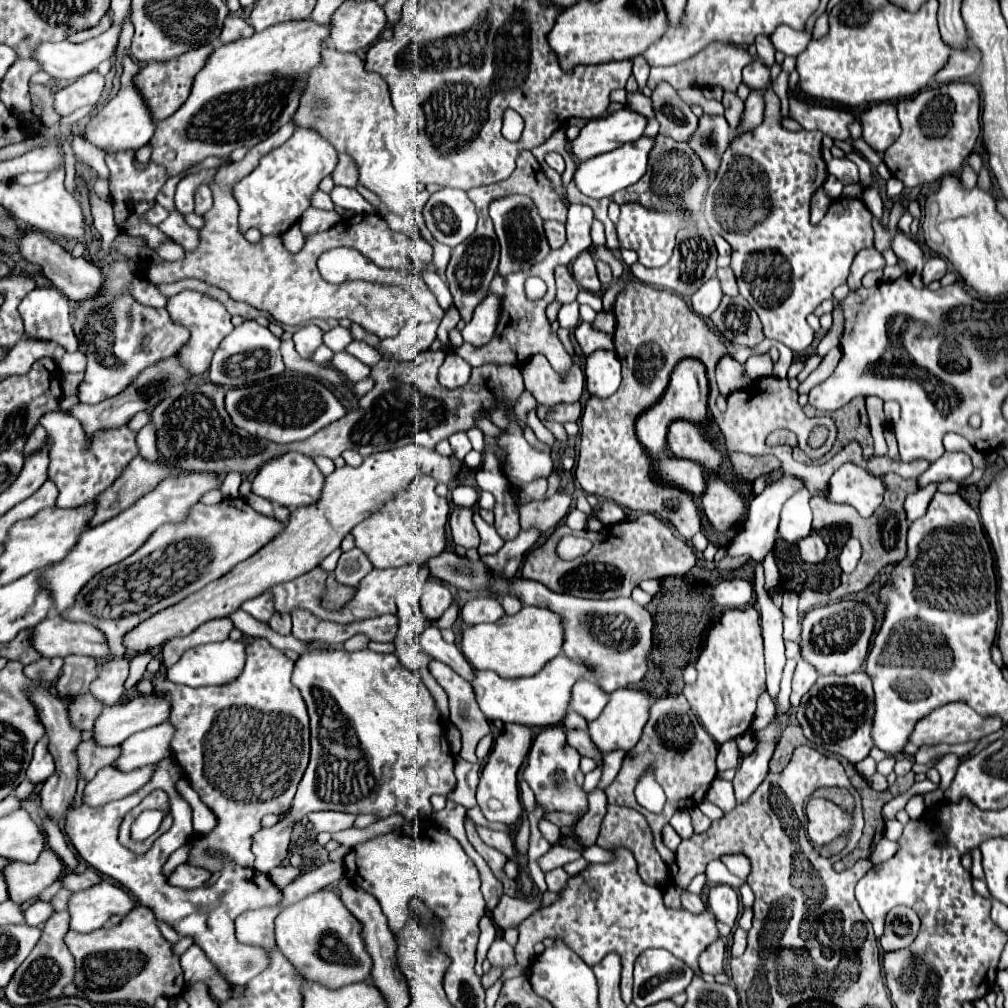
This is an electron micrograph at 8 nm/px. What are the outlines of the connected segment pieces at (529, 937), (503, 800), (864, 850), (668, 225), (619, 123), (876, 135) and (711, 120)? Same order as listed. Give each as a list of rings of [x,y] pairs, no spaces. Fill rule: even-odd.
[[[616,847],[610,851],[614,861],[602,865],[590,863],[584,871],[570,875],[564,889],[558,893],[558,901],[532,913],[518,925],[520,937],[514,947],[514,955],[516,963],[526,969],[534,959],[534,945],[546,937],[562,939],[590,967],[600,963],[610,951],[616,951],[622,963],[620,991],[624,1003],[628,1005],[632,1001],[632,965],[642,951],[654,947],[668,949],[678,959],[688,963],[696,975],[700,975],[698,957],[704,947],[718,937],[718,927],[714,914],[707,909],[699,915],[682,907],[666,909],[662,889],[644,885],[640,875],[636,875],[636,859],[632,851],[626,847]]]
[[[506,723],[504,731],[498,735],[494,749],[488,757],[488,763],[480,775],[478,783],[478,805],[488,821],[500,821],[508,825],[516,825],[522,813],[522,805],[518,799],[518,769],[530,749],[532,743],[532,727],[520,723]]]
[[[852,763],[844,764],[844,768],[854,788],[862,795],[862,811],[864,811],[864,833],[862,839],[858,843],[858,847],[854,849],[849,855],[842,858],[834,864],[834,869],[837,871],[845,870],[851,867],[856,861],[862,857],[870,857],[872,851],[872,843],[876,837],[876,829],[878,829],[878,837],[882,837],[882,807],[886,801],[890,801],[892,797],[896,797],[898,793],[876,793],[856,771],[856,767]]]
[[[624,203],[620,205],[620,221],[616,225],[616,233],[620,249],[636,251],[638,261],[644,267],[662,267],[668,263],[672,255],[676,233],[690,225],[692,219],[686,211],[656,211],[656,209],[646,209],[640,203]]]
[[[624,107],[610,113],[606,119],[592,119],[582,129],[580,135],[570,141],[570,153],[578,161],[614,151],[616,147],[636,141],[642,137],[646,127],[646,117]]]
[[[878,103],[862,113],[862,139],[878,153],[894,143],[902,129],[894,103]]]
[[[702,115],[696,131],[690,135],[688,145],[702,161],[708,175],[716,175],[722,153],[730,145],[730,125],[724,115]]]

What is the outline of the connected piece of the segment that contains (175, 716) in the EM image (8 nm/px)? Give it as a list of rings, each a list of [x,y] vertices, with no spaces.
[[[254,639],[246,647],[246,663],[242,673],[224,685],[214,687],[186,687],[168,681],[162,675],[152,675],[152,693],[170,701],[170,723],[176,733],[172,739],[172,755],[192,789],[200,795],[202,803],[212,809],[216,815],[216,827],[208,835],[194,837],[190,841],[190,853],[186,863],[192,867],[202,867],[210,873],[216,873],[224,867],[220,859],[206,855],[208,849],[218,849],[226,853],[232,861],[242,867],[254,865],[252,837],[262,829],[260,821],[268,813],[284,815],[292,805],[296,787],[308,767],[310,759],[310,727],[304,699],[298,689],[292,685],[294,661],[290,661],[280,649],[272,647],[266,639]]]

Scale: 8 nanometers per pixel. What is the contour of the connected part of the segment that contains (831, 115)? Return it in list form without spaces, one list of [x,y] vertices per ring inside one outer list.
[[[790,97],[790,115],[808,131],[818,129],[818,131],[830,135],[832,139],[842,139],[842,141],[850,139],[848,125],[854,123],[854,117],[848,111],[826,109],[826,107],[802,103],[802,101]]]

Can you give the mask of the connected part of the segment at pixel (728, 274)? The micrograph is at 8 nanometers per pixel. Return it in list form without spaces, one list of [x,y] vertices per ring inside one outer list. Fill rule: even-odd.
[[[726,267],[726,269],[718,269],[718,271],[716,271],[716,277],[720,279],[720,285],[722,285],[724,295],[730,295],[730,297],[736,297],[736,295],[738,295],[736,277],[732,275],[732,269],[730,269],[730,267]]]

